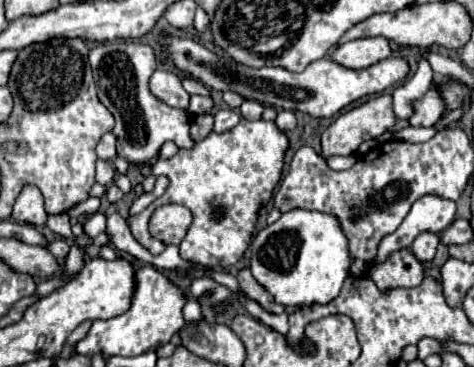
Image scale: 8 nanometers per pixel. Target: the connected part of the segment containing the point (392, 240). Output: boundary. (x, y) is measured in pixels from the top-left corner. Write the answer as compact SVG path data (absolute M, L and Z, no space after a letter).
M425 195L417 199L403 219L403 223L389 235L385 235L379 243L379 255L375 261L383 261L387 253L395 253L399 249L409 247L415 237L423 231L441 233L455 219L455 203L449 199L441 199L435 195Z

